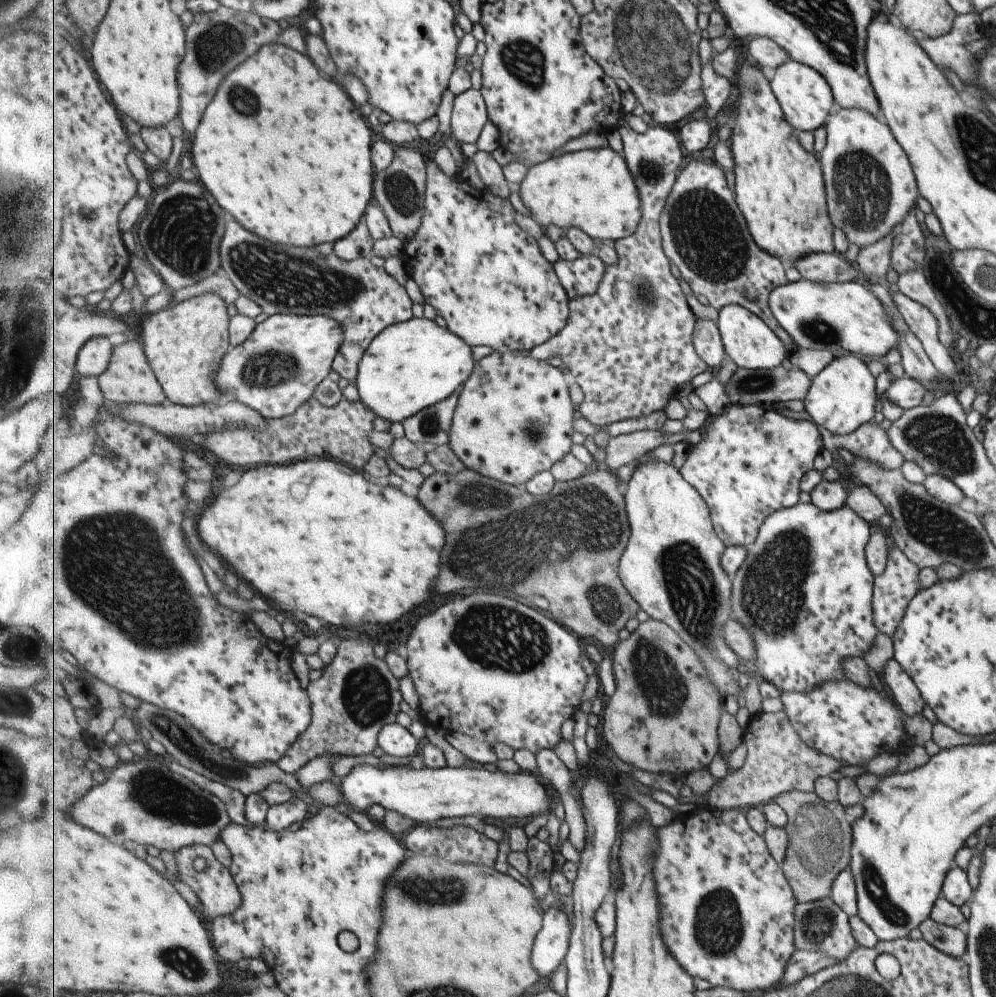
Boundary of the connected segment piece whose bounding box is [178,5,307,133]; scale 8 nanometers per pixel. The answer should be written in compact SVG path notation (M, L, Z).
M222 5L219 10L194 16L189 28L185 28L185 57L178 67L178 84L181 89L182 103L180 104L180 118L184 129L189 133L197 132L202 123L201 118L206 115L207 106L218 96L218 89L231 70L245 62L245 58L255 55L264 45L280 43L307 54L306 38L303 31L293 26L285 26L282 22L261 17L252 11L237 11Z

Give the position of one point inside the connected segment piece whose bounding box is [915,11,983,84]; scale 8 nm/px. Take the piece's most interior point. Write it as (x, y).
(949, 51)

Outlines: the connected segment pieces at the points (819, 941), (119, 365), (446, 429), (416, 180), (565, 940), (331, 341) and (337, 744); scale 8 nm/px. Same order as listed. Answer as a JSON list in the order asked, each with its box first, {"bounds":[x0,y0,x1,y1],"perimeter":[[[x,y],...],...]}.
[{"bounds":[795,899,855,961],"perimeter":[[[818,899],[809,903],[799,903],[795,912],[795,945],[807,951],[823,950],[828,956],[841,961],[855,950],[855,937],[849,926],[849,918],[833,901]]]},{"bounds":[98,336,167,406],"perimeter":[[[131,336],[127,342],[114,348],[110,366],[107,372],[98,377],[98,382],[103,390],[104,398],[119,406],[127,406],[127,404],[159,406],[167,399],[165,390],[147,359],[144,346],[141,346],[141,342],[133,340]]]},{"bounds":[402,390,461,446],"perimeter":[[[460,390],[449,396],[449,399],[433,404],[404,421],[402,424],[406,431],[406,438],[414,444],[433,443],[436,446],[449,444],[454,413],[461,396]]]},{"bounds":[375,146,427,243],"perimeter":[[[411,146],[397,147],[394,162],[375,178],[376,204],[386,213],[393,235],[404,243],[413,240],[421,228],[426,210],[427,160]]]},{"bounds":[532,906,572,980],"perimeter":[[[557,906],[545,907],[544,914],[544,926],[536,939],[532,961],[535,969],[547,980],[559,964],[566,961],[572,938],[572,922]]]},{"bounds":[215,314,346,418],"perimeter":[[[279,314],[267,318],[249,339],[231,349],[223,356],[221,368],[215,374],[215,384],[223,392],[221,396],[232,392],[233,398],[245,406],[251,406],[261,416],[283,418],[298,412],[303,404],[314,397],[315,388],[326,380],[329,372],[334,370],[334,361],[346,340],[346,328],[341,321],[328,315],[294,315]]]},{"bounds":[278,638,403,776],"perimeter":[[[349,638],[338,644],[338,652],[332,664],[325,665],[322,676],[310,683],[307,690],[311,700],[312,720],[311,727],[299,736],[295,745],[288,751],[278,766],[287,773],[295,776],[309,762],[326,755],[358,756],[375,752],[380,733],[389,724],[398,723],[398,715],[401,713],[403,694],[399,688],[399,679],[389,669],[386,660],[381,660],[373,652],[373,644],[365,642],[361,638]]]}]

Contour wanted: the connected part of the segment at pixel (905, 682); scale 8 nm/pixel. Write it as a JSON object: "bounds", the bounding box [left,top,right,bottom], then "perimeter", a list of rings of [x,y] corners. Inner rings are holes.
{"bounds":[779,658,924,766],"perimeter":[[[889,658],[883,666],[882,676],[884,691],[877,692],[873,687],[864,687],[854,684],[847,679],[830,679],[817,684],[808,692],[786,691],[779,697],[784,706],[784,712],[789,716],[799,737],[824,756],[833,758],[839,763],[848,766],[863,766],[872,758],[882,753],[899,754],[914,745],[913,739],[906,733],[903,717],[920,716],[924,706],[915,684],[909,676],[899,667],[899,664]]]}

